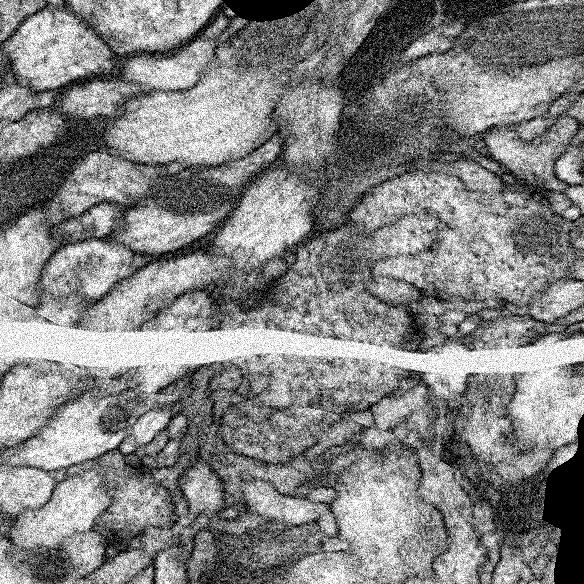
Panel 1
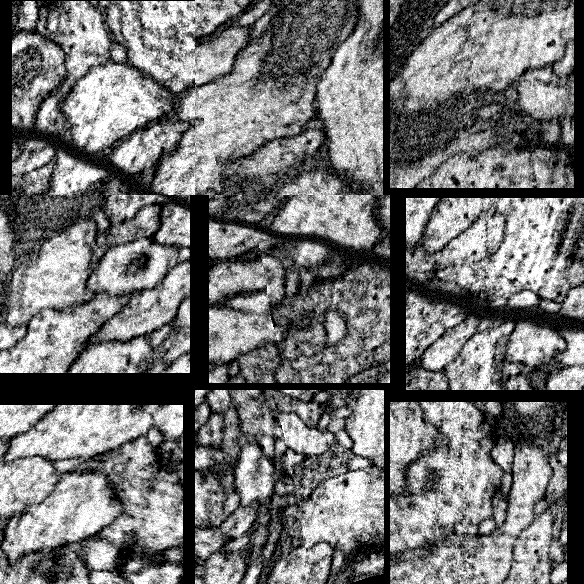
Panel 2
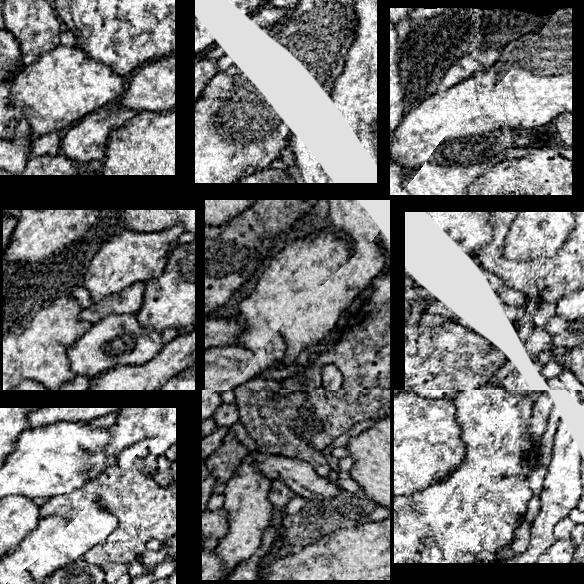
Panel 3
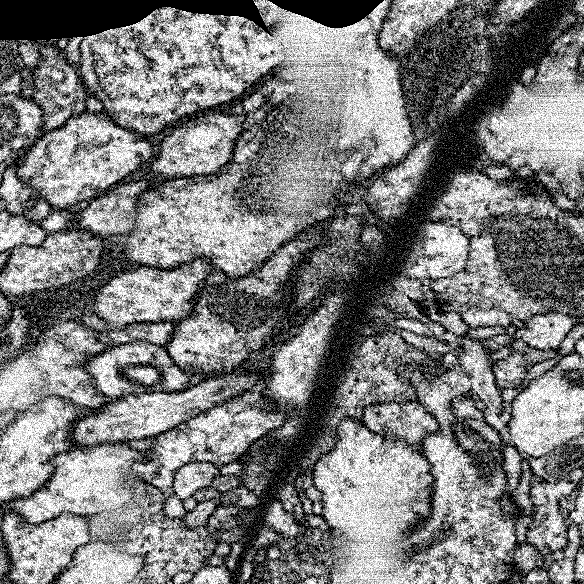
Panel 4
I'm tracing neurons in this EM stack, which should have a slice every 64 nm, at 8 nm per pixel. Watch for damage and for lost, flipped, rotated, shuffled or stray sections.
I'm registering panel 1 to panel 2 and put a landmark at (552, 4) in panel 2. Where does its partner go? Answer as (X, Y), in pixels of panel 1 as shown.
(521, 66)

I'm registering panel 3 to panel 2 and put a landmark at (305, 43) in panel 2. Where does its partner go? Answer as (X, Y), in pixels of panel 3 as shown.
(313, 48)

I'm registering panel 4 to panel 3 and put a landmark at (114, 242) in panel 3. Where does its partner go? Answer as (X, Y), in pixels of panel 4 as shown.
(133, 274)

